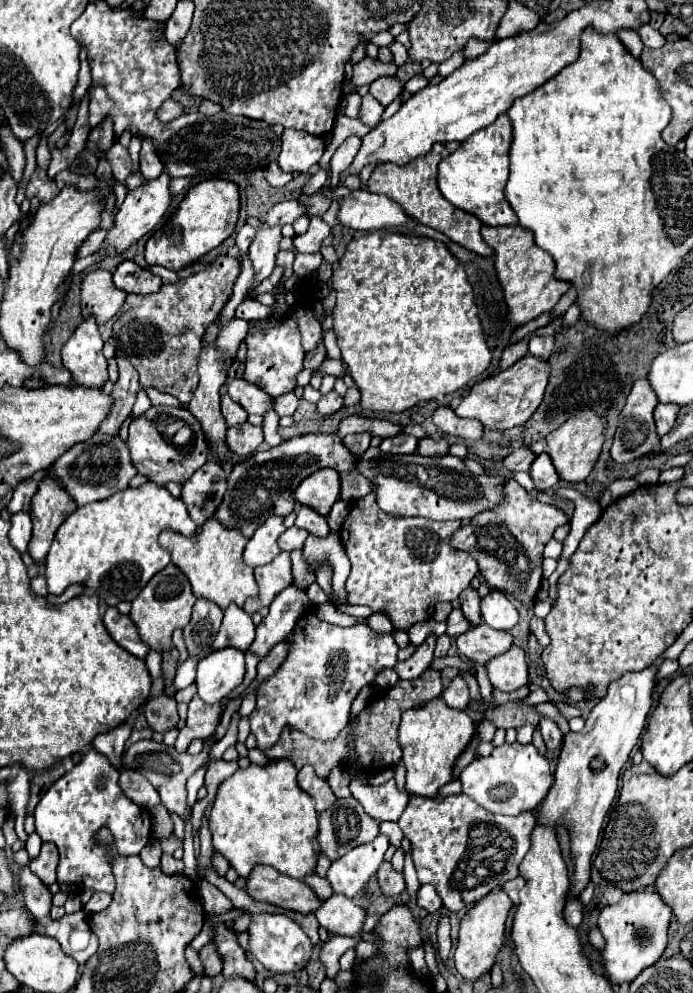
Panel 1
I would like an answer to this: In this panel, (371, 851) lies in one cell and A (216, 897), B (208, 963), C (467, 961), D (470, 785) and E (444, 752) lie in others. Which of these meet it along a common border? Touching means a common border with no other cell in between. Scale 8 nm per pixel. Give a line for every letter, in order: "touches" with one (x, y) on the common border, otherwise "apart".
A: apart
B: apart
C: apart
D: apart
E: apart

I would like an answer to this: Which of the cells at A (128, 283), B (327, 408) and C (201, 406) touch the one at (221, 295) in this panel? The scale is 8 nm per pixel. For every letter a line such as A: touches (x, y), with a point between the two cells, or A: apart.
A: touches (154, 292)
B: apart
C: touches (198, 359)

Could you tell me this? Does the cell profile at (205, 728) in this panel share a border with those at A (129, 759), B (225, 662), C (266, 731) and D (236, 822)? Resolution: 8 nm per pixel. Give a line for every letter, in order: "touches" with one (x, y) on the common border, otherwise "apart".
A: touches (178, 750)
B: touches (206, 702)
C: apart
D: apart

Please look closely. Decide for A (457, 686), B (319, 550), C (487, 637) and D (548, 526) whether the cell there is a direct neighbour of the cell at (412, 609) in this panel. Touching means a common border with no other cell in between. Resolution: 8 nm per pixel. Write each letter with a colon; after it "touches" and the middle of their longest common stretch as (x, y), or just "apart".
A: apart
B: touches (349, 562)
C: apart
D: touches (464, 551)

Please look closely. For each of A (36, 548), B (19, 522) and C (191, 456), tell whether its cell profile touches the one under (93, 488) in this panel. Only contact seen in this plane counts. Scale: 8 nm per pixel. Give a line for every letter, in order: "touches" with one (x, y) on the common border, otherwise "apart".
A: touches (64, 487)
B: apart
C: touches (131, 458)

